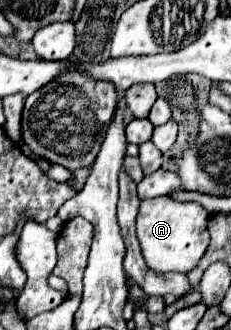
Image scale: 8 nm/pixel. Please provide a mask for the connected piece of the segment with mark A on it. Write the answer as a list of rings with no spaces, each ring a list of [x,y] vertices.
[[[168,194],[152,200],[142,200],[136,218],[136,232],[148,268],[154,272],[192,270],[204,256],[210,242],[206,222],[208,222],[208,212],[198,202],[178,202]]]

